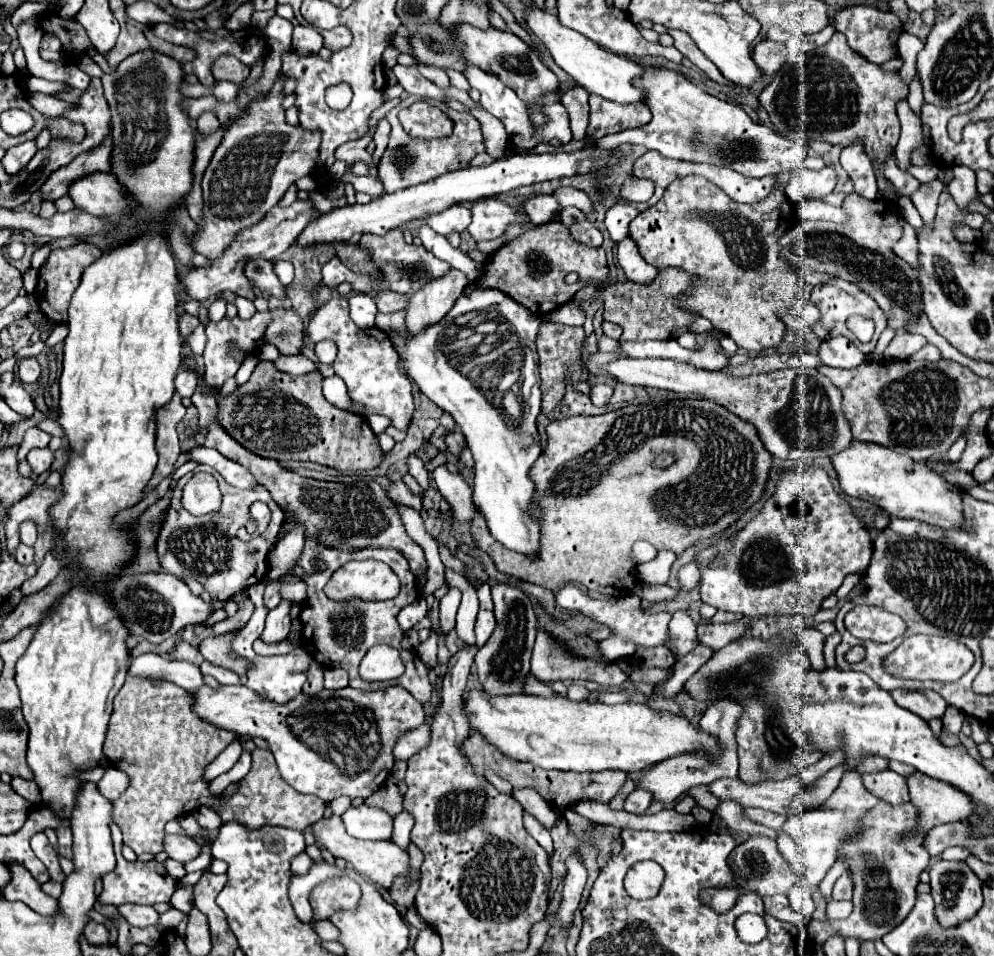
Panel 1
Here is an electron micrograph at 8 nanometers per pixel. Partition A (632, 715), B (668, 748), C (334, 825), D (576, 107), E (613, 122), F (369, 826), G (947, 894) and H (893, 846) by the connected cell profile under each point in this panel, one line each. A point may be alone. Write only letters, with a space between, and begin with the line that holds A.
A B
C
D
E
F
G
H

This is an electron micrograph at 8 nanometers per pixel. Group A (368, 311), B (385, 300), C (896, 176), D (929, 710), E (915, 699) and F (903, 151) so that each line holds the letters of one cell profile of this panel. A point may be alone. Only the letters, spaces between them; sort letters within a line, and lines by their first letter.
A
B
C
D E
F

